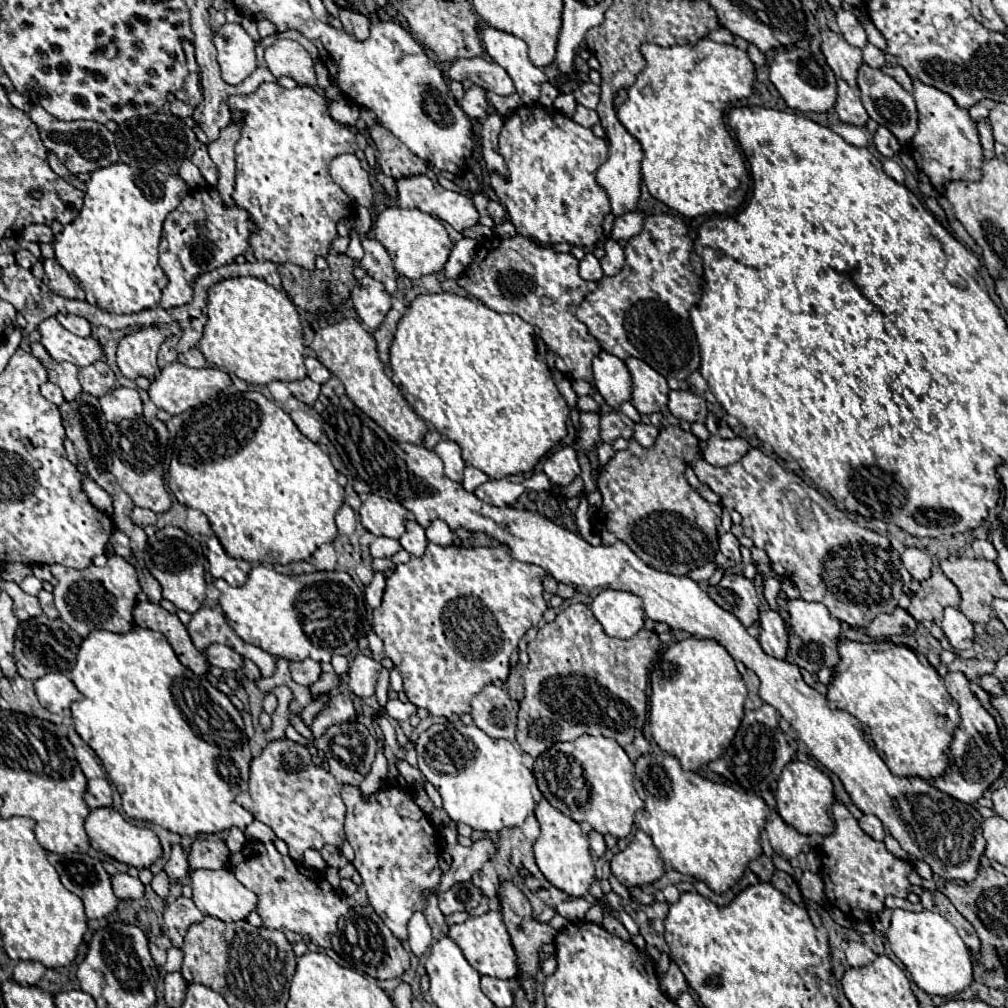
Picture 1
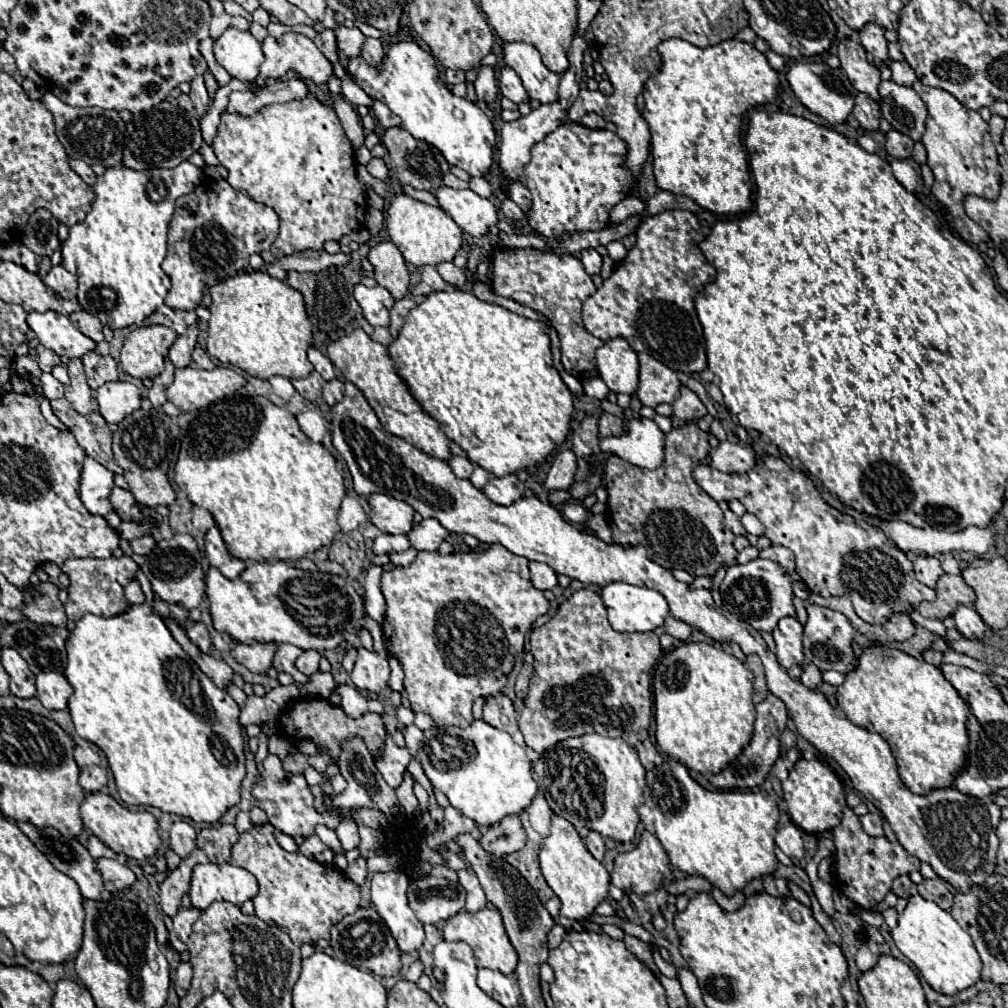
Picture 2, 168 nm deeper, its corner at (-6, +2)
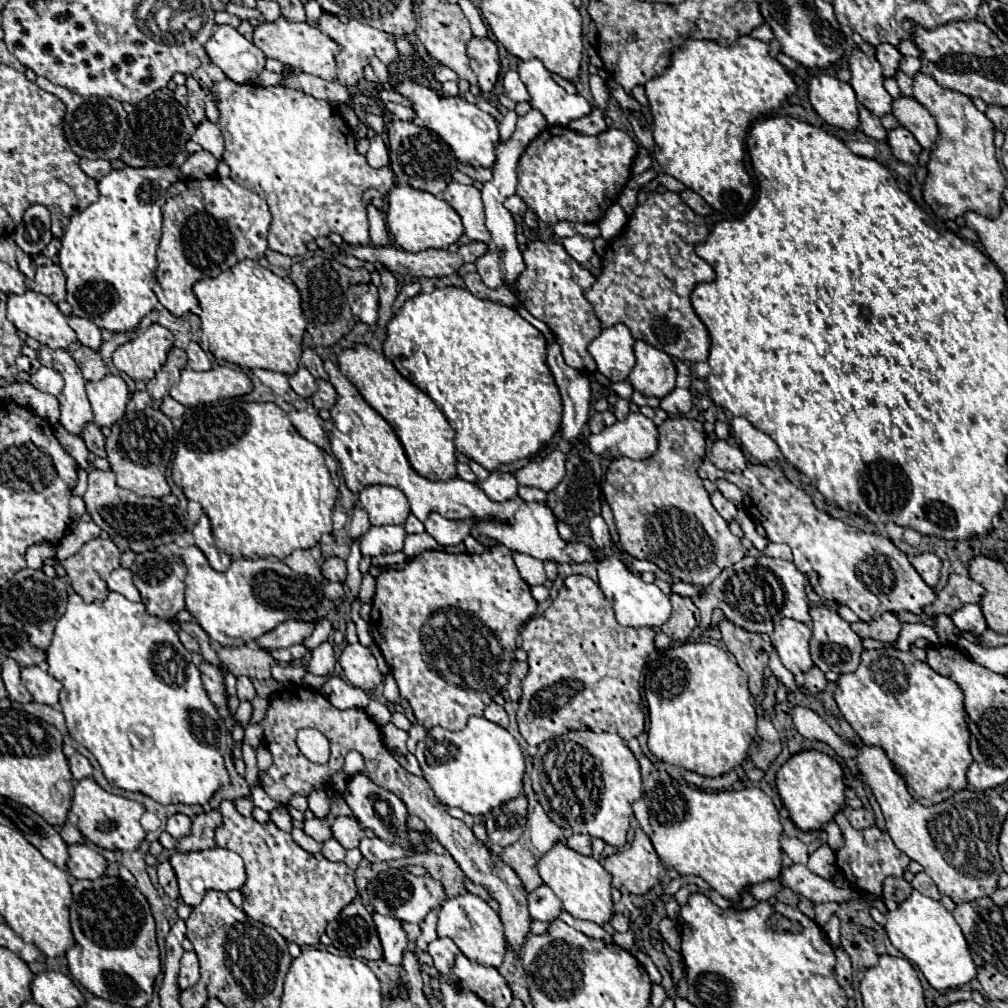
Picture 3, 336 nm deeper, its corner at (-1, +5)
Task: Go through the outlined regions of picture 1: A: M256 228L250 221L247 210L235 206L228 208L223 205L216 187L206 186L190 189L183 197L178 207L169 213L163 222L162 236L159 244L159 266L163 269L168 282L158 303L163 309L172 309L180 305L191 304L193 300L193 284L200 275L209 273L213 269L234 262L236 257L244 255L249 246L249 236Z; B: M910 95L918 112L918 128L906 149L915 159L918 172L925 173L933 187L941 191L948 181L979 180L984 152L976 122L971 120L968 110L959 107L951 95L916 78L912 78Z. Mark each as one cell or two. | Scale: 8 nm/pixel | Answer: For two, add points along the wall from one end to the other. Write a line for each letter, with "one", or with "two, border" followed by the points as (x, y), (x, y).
A: one
B: one

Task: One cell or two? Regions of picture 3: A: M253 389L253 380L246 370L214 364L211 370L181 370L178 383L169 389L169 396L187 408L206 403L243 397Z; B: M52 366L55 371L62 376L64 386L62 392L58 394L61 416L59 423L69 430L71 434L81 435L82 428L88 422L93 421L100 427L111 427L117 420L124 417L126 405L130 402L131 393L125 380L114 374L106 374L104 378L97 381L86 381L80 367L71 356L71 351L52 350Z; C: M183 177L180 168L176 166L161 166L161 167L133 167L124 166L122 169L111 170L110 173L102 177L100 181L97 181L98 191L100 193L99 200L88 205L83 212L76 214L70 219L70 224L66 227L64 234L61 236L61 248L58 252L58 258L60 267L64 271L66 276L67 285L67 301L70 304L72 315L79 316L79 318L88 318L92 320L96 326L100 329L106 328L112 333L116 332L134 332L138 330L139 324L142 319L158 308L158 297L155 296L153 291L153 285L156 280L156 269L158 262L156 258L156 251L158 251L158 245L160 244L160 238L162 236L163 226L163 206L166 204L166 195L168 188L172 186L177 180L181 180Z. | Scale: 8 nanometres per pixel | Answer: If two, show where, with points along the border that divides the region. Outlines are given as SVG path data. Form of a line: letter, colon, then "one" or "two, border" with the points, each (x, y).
A: one
B: two, border (87, 381), (84, 388), (93, 420)
C: one

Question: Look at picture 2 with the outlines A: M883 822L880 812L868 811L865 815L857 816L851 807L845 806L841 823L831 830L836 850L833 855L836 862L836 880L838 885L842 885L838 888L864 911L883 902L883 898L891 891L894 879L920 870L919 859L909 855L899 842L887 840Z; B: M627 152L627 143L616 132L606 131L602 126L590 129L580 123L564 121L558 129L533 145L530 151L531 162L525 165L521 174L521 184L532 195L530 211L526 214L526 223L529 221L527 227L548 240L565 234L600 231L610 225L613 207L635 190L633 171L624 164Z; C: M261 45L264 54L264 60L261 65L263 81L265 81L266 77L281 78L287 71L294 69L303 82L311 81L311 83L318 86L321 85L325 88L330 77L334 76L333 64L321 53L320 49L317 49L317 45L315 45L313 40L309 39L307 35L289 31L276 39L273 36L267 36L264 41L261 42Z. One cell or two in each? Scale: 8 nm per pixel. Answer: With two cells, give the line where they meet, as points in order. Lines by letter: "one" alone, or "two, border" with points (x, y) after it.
A: two, border (859, 816), (858, 821), (861, 827), (869, 835), (883, 836)
B: one
C: one

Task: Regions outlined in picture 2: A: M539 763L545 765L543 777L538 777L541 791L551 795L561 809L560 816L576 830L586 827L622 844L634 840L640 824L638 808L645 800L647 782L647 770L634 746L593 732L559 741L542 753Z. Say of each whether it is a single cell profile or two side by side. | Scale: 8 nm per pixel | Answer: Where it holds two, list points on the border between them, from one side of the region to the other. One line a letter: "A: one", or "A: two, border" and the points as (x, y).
A: one

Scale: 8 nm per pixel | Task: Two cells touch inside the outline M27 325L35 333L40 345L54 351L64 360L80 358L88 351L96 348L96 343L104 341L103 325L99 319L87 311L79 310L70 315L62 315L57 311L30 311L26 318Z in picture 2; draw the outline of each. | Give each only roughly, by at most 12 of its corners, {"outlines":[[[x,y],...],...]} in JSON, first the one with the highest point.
{"outlines":[[[30,311],[26,322],[40,345],[64,360],[96,343],[57,311]],[[87,311],[70,313],[69,320],[94,343],[104,341],[103,325]]]}

